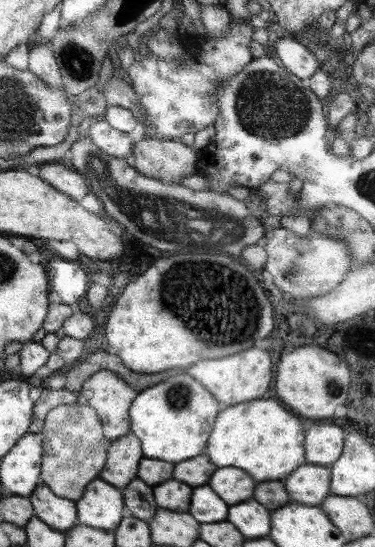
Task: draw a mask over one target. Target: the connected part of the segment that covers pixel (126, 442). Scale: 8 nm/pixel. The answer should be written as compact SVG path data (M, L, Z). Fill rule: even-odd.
M132 433L114 440L108 451L107 466L99 476L121 490L136 478L139 462L143 459L140 440Z

